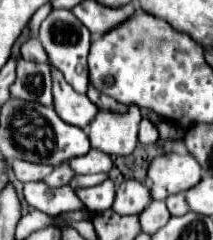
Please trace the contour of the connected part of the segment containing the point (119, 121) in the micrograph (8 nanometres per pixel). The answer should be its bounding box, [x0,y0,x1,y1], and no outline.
[89,106,141,156]

